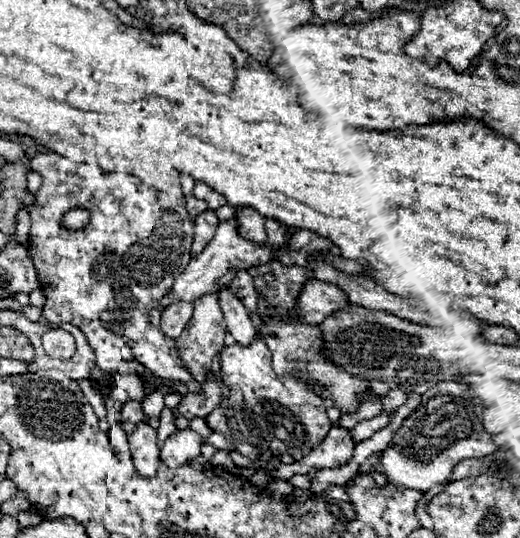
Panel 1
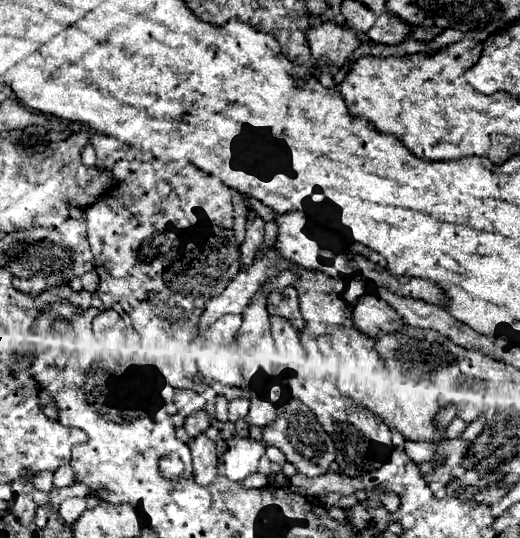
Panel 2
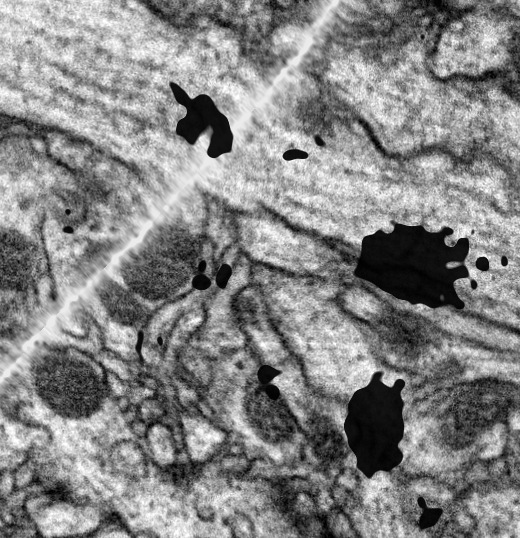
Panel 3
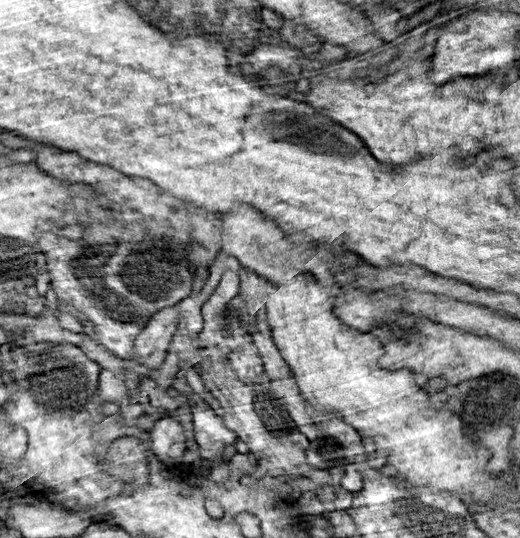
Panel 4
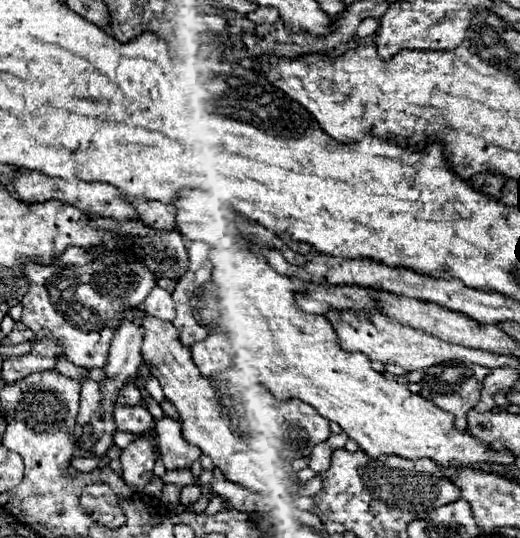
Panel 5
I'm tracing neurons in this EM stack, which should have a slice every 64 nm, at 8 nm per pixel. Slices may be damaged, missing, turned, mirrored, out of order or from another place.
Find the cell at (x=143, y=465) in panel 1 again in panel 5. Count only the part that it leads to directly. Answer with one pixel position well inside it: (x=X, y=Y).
(x=137, y=463)

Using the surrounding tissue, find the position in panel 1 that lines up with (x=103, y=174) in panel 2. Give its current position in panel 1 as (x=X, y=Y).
(x=49, y=194)

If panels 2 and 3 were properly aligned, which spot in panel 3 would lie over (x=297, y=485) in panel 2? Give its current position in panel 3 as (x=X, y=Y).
(x=262, y=468)

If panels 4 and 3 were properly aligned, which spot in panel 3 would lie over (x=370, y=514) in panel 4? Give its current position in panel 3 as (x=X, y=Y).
(x=364, y=510)

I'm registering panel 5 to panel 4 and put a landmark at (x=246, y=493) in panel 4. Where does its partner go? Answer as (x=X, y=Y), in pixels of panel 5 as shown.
(x=216, y=512)

